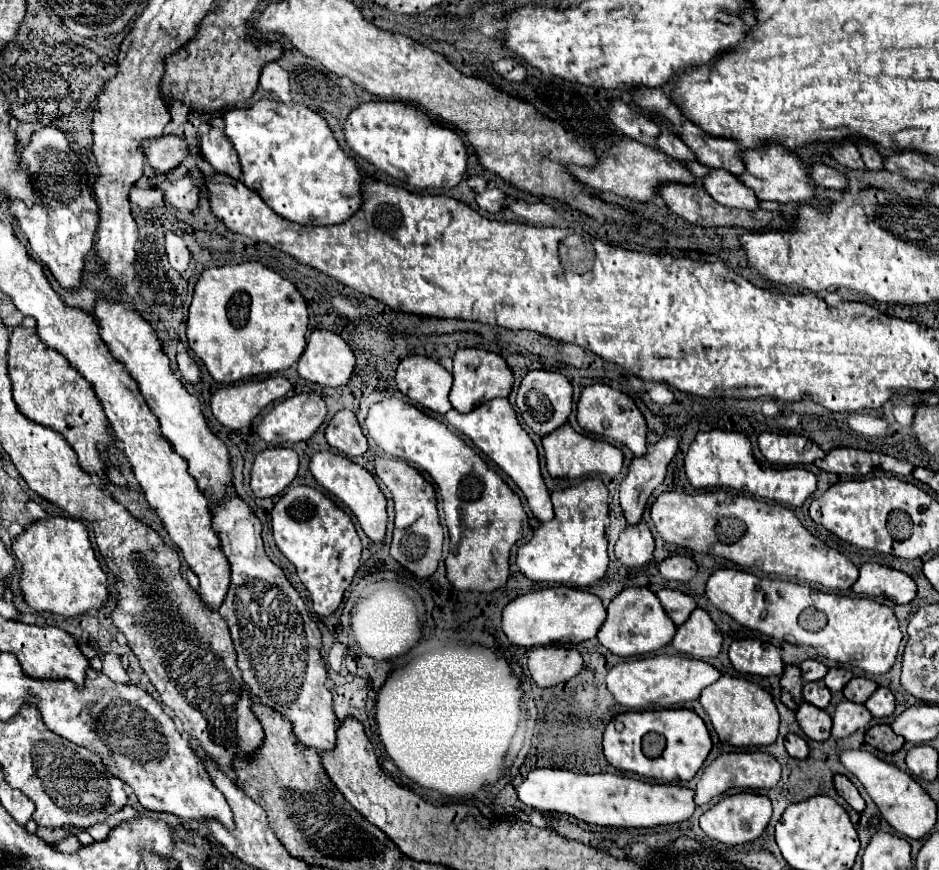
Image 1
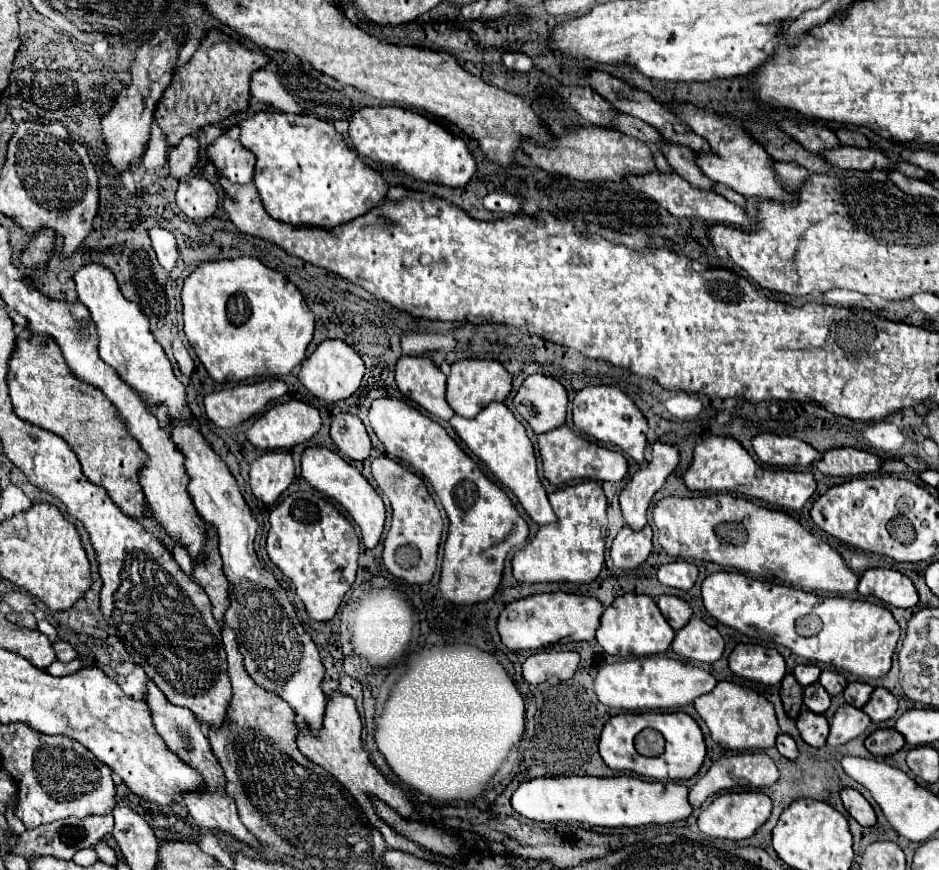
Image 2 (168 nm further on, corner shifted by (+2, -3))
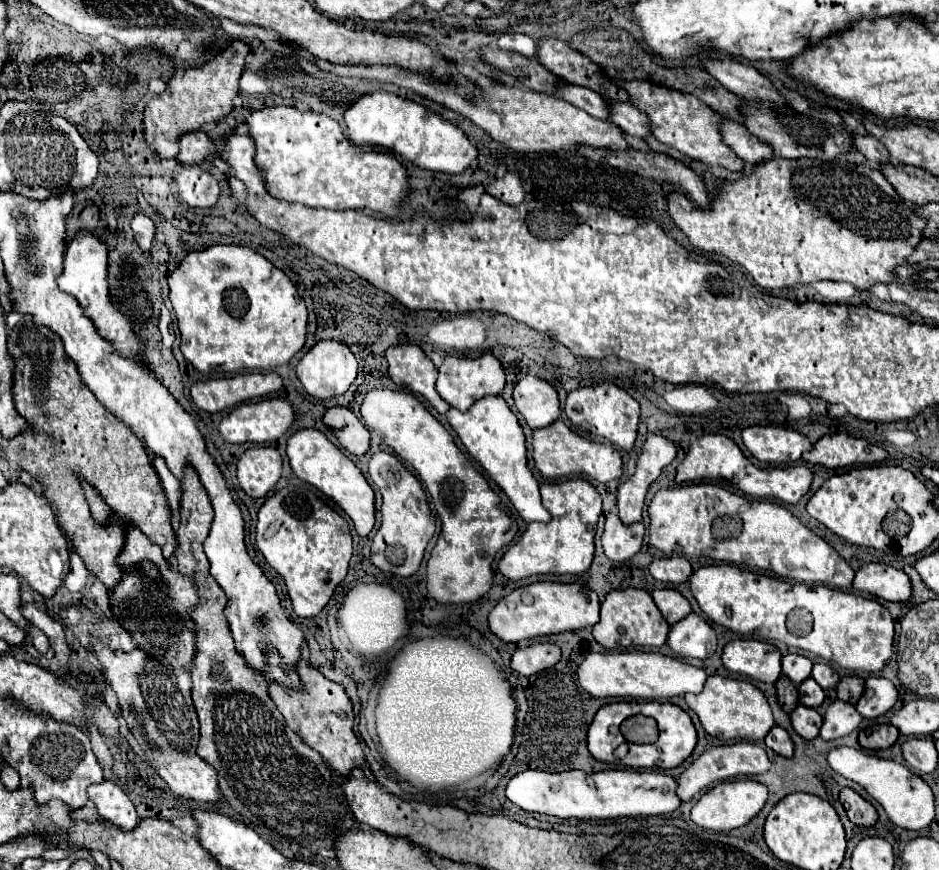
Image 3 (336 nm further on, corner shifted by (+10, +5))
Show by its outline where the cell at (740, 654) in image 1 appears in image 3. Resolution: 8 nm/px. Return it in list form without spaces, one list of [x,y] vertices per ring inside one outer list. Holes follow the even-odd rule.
[[[734,639],[726,643],[722,663],[732,673],[744,673],[764,683],[774,683],[780,677],[782,653],[776,645],[756,639]]]

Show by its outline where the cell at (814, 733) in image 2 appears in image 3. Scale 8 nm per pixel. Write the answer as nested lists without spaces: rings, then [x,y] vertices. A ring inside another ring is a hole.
[[[798,705],[792,711],[790,719],[792,719],[794,731],[804,739],[814,739],[820,731],[820,725],[822,725],[822,715],[816,709],[806,707],[806,705]]]

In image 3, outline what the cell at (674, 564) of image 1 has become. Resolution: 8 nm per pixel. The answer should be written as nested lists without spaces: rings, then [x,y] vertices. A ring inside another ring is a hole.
[[[666,557],[666,559],[654,559],[650,563],[650,573],[656,581],[664,583],[684,583],[690,573],[692,565],[686,557]]]

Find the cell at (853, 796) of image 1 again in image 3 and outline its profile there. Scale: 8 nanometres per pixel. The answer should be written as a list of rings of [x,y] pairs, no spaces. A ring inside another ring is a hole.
[[[844,787],[840,791],[840,803],[844,805],[846,813],[848,813],[848,819],[856,825],[862,825],[862,827],[870,827],[876,823],[878,819],[878,813],[876,809],[866,801],[862,799],[854,789],[848,789]]]

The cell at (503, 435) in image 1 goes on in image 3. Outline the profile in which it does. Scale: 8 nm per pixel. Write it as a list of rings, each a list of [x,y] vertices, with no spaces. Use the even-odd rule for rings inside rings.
[[[482,397],[476,401],[468,411],[448,409],[446,419],[450,427],[458,433],[462,445],[468,449],[468,453],[486,469],[486,473],[498,483],[498,487],[508,495],[516,511],[526,523],[532,521],[550,521],[550,511],[540,501],[538,481],[528,469],[526,459],[526,445],[524,445],[524,431],[512,413],[512,409],[506,405],[506,401],[498,397]]]

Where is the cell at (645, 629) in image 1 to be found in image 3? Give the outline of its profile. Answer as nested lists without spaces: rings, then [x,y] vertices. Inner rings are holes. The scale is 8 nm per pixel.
[[[618,589],[610,591],[600,605],[600,621],[592,627],[594,639],[606,649],[630,649],[630,647],[660,647],[666,643],[668,623],[644,589]]]

